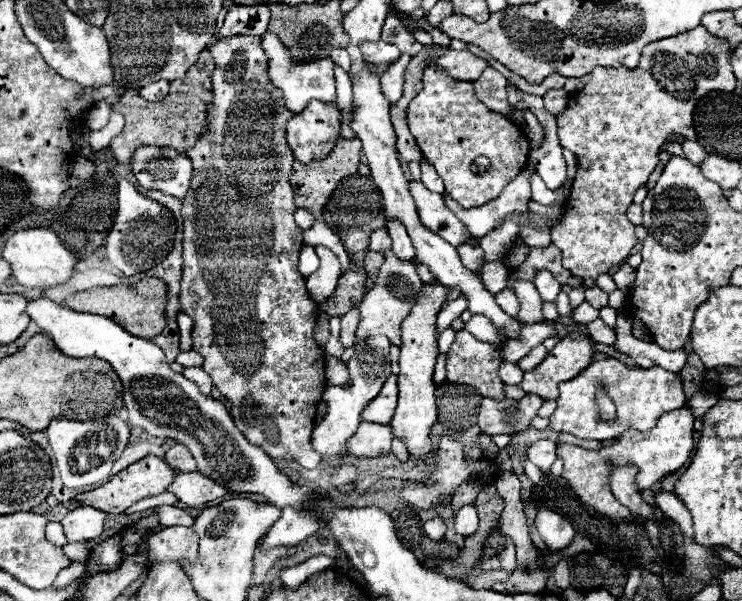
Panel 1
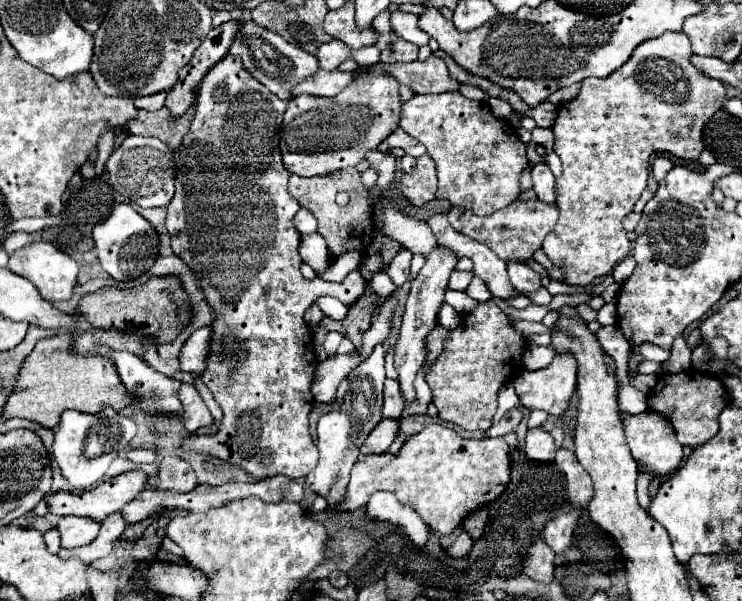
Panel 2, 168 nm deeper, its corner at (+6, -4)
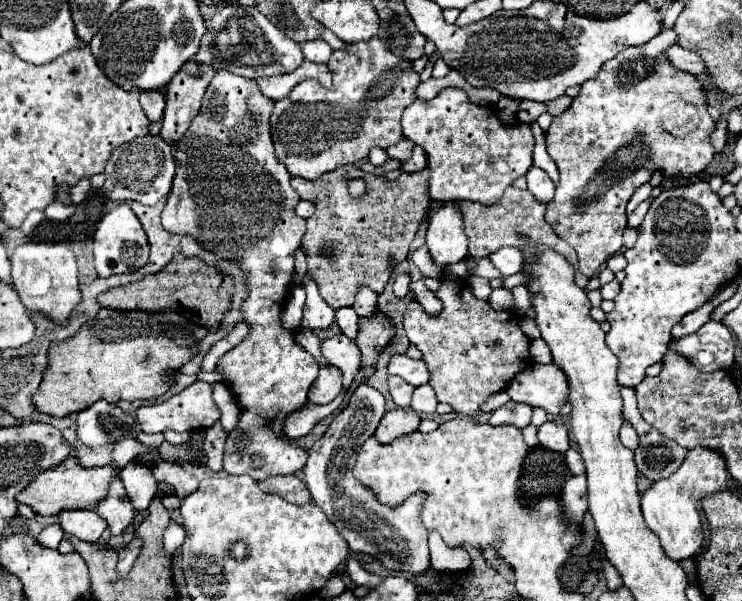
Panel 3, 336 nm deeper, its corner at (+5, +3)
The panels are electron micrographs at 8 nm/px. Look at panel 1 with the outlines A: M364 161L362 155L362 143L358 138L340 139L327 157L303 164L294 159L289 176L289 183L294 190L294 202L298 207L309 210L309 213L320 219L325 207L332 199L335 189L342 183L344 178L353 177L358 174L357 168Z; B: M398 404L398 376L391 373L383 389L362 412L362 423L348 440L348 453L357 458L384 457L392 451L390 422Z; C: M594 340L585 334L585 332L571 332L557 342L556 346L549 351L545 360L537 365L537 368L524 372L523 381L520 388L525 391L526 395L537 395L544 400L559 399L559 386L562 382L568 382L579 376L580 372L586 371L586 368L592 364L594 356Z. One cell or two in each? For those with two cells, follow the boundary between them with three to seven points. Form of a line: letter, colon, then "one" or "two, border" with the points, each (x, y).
A: one
B: two, border (362, 421), (368, 420), (389, 424)
C: one

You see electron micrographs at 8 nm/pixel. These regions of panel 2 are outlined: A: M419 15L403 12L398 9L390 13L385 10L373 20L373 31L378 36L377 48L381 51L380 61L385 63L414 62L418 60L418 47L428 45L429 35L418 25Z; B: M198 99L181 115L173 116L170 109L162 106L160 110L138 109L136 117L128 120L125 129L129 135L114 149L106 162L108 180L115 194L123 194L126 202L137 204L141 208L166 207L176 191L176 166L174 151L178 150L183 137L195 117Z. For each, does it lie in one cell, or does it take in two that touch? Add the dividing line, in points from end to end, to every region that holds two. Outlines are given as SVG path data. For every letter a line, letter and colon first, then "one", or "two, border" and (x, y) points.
A: two, border (390, 13), (390, 28), (400, 37), (410, 41), (417, 47)
B: two, border (129, 134), (154, 136), (173, 151)

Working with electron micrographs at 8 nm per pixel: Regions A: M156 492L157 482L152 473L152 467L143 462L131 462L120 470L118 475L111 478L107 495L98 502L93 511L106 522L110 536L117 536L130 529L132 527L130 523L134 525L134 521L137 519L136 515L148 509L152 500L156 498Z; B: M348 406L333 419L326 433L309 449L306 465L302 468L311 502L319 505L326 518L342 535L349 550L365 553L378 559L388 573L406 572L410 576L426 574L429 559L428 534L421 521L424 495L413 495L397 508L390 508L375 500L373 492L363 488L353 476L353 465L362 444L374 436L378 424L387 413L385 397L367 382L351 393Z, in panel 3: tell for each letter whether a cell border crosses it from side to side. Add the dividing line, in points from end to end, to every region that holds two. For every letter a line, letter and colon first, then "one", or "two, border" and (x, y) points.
A: two, border (119, 475), (126, 498), (136, 514)
B: one

